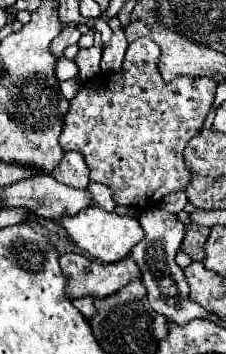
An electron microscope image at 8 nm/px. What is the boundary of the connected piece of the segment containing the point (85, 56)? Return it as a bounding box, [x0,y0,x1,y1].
[75,46,101,80]

